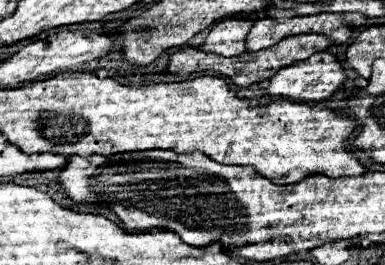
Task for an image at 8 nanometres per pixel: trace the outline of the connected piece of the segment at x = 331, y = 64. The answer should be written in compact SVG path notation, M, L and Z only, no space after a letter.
M319 51L315 55L311 55L305 61L297 61L285 69L281 69L277 75L273 75L267 81L265 93L269 97L287 97L287 99L295 99L295 101L325 101L329 99L345 81L345 71L339 65L337 57L327 53L327 51Z

